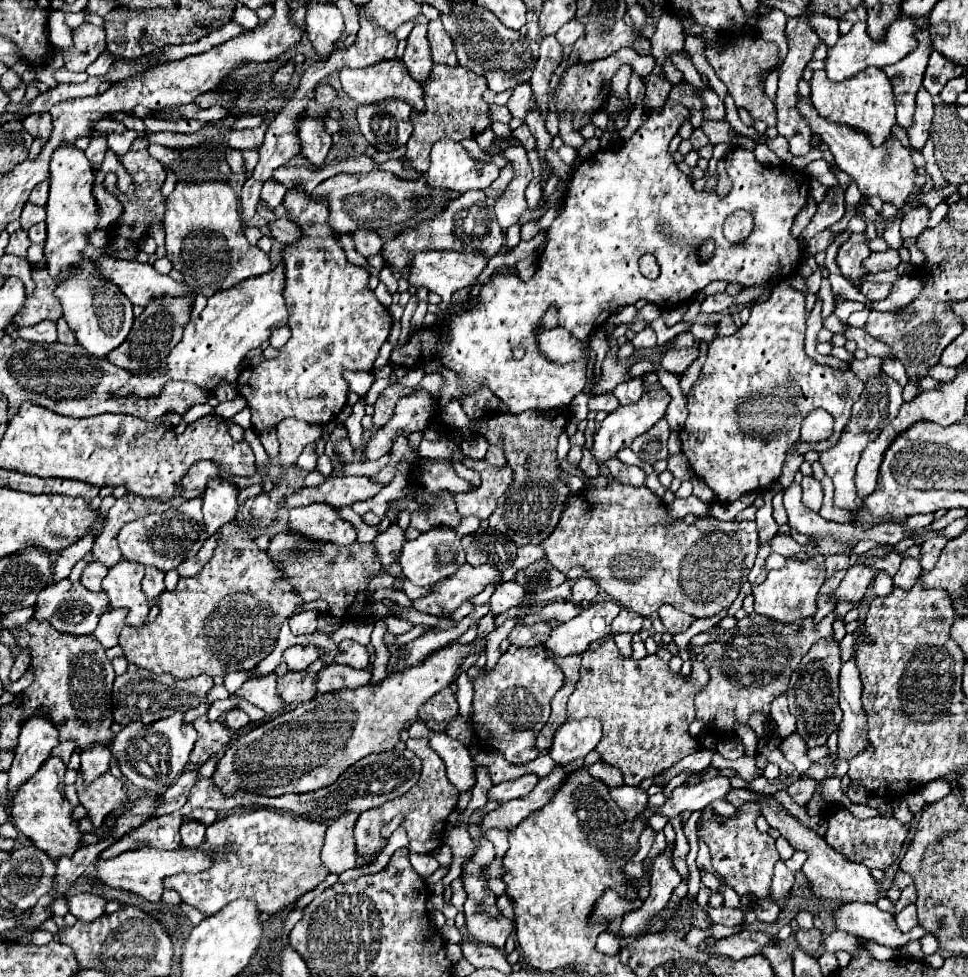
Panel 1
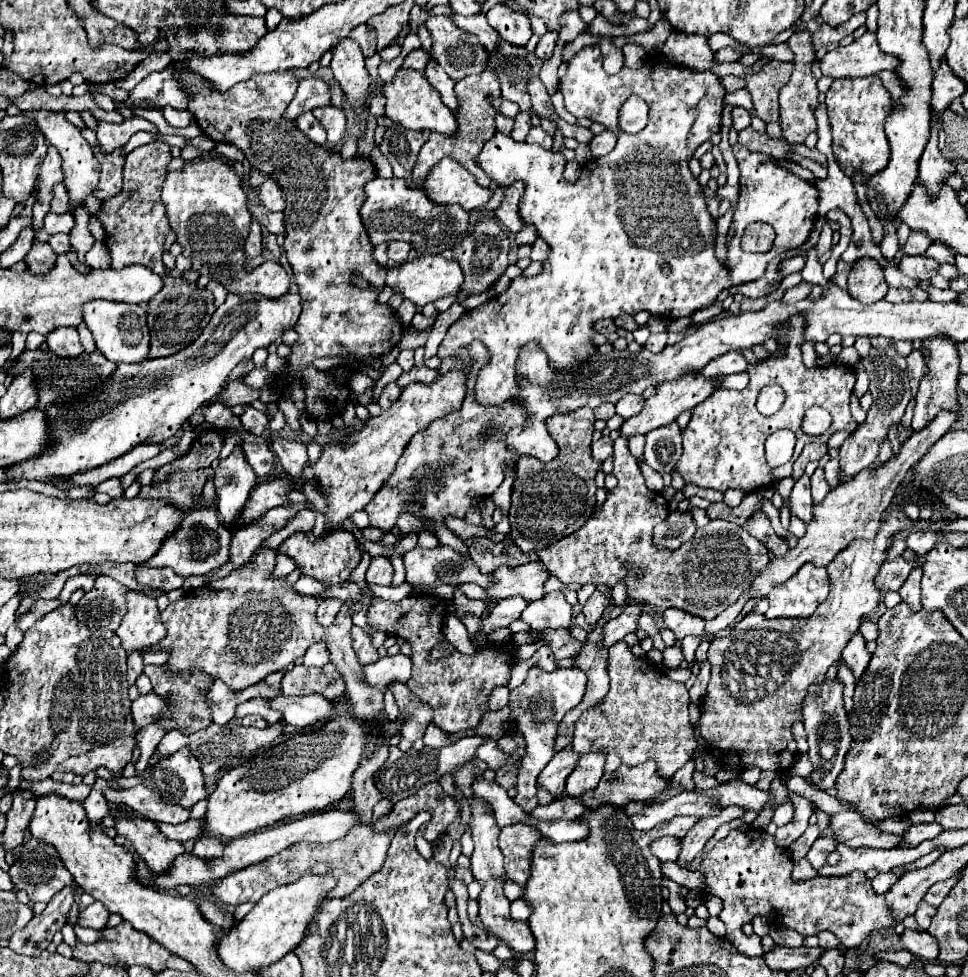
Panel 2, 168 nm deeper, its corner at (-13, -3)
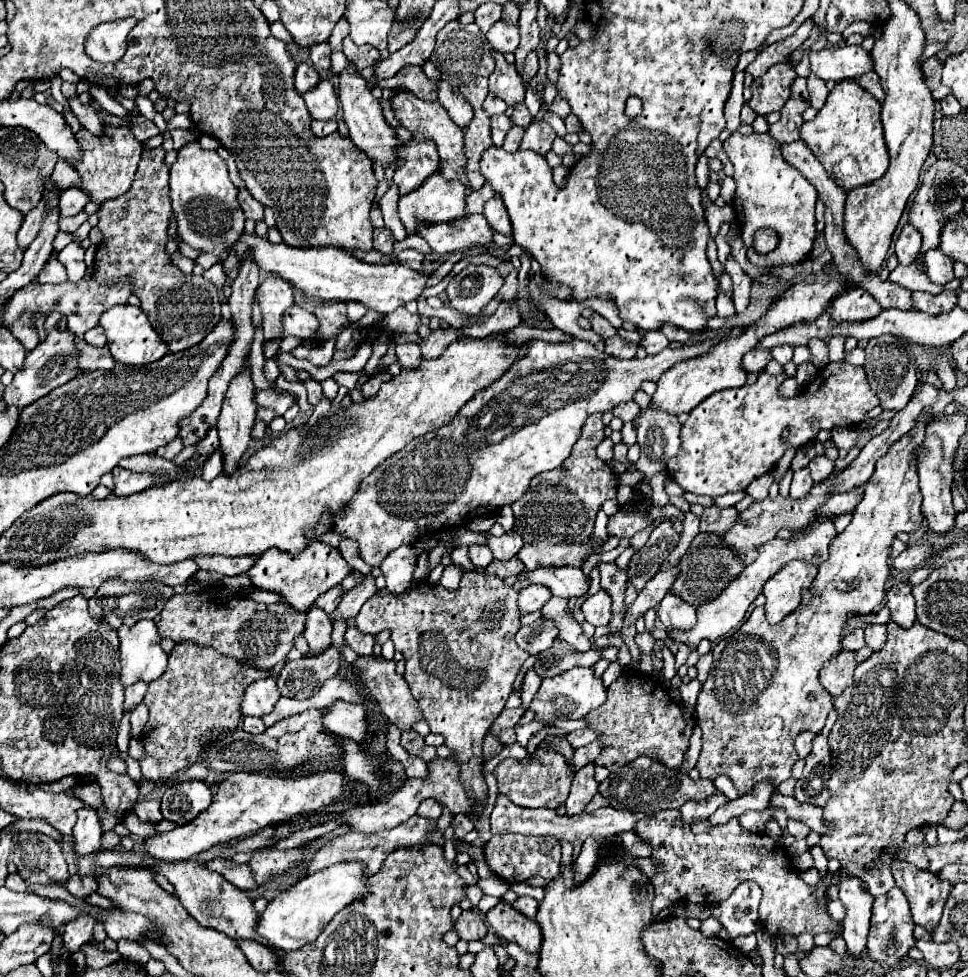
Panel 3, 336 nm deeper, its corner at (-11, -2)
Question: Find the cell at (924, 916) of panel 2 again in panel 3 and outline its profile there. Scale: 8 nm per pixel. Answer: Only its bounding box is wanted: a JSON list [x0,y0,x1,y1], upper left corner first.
[866,851,952,931]

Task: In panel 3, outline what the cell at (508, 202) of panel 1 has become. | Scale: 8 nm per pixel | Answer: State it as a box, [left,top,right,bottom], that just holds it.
[484,195,510,235]

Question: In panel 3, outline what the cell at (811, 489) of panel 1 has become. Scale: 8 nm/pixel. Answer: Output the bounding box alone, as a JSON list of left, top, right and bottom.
[810,455,836,483]

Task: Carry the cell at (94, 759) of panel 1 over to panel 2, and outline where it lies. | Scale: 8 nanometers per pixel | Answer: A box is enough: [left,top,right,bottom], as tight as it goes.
[84,778,110,824]

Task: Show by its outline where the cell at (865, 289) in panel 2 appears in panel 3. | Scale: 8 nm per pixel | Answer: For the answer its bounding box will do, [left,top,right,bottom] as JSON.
[832,287,882,321]

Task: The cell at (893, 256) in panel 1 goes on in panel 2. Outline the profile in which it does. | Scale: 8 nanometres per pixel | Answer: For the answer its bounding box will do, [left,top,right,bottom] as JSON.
[898,256,938,280]

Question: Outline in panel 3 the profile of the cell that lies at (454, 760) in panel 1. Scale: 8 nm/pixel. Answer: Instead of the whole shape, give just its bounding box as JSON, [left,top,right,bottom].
[492,797,646,857]

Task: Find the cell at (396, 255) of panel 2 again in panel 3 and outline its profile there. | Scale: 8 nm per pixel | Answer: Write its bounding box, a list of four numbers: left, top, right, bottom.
[398,249,424,271]

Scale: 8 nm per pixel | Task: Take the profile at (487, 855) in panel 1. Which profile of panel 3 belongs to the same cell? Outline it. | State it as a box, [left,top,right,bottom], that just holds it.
[530,667,606,723]

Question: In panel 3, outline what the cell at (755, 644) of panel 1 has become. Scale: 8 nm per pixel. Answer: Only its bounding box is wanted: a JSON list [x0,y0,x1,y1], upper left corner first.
[696,413,932,795]

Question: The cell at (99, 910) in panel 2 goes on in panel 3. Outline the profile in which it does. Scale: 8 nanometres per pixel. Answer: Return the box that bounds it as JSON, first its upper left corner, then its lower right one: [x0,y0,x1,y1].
[64,915,94,953]

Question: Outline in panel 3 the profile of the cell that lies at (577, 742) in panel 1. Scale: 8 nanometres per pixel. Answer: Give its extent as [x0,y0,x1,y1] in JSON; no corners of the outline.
[566,765,598,817]

